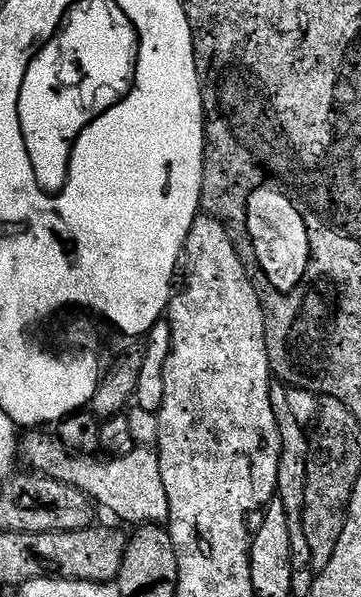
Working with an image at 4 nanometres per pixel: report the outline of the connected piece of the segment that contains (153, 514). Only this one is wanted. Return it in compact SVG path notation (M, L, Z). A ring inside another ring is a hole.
M29 431L20 438L19 457L40 476L81 489L100 508L102 505L110 509L121 521L130 521L130 526L161 525L169 520L167 487L163 487L159 459L152 448L135 447L130 453L120 455L80 455L65 450L52 432Z

